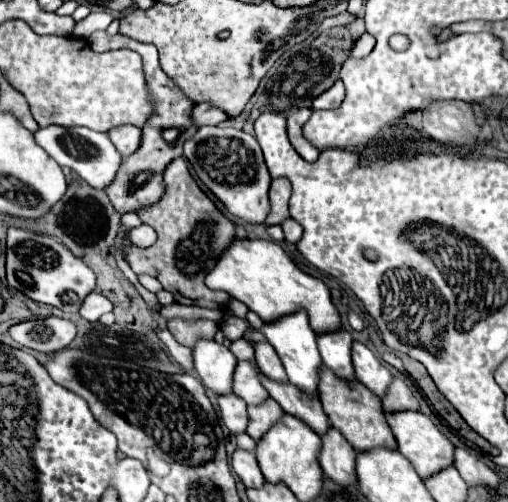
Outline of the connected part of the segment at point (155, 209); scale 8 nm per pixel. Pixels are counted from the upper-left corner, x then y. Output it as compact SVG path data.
M183 157L173 159L165 167L163 183L163 197L155 205L149 205L147 209L141 209L137 213L143 223L151 225L157 231L157 241L145 249L127 245L125 259L137 275L151 275L159 279L163 289L175 295L177 303L225 311L225 305L231 297L223 291L207 289L203 279L217 265L221 253L235 241L235 223L227 219L217 209L217 205L201 191L201 187L189 175Z

